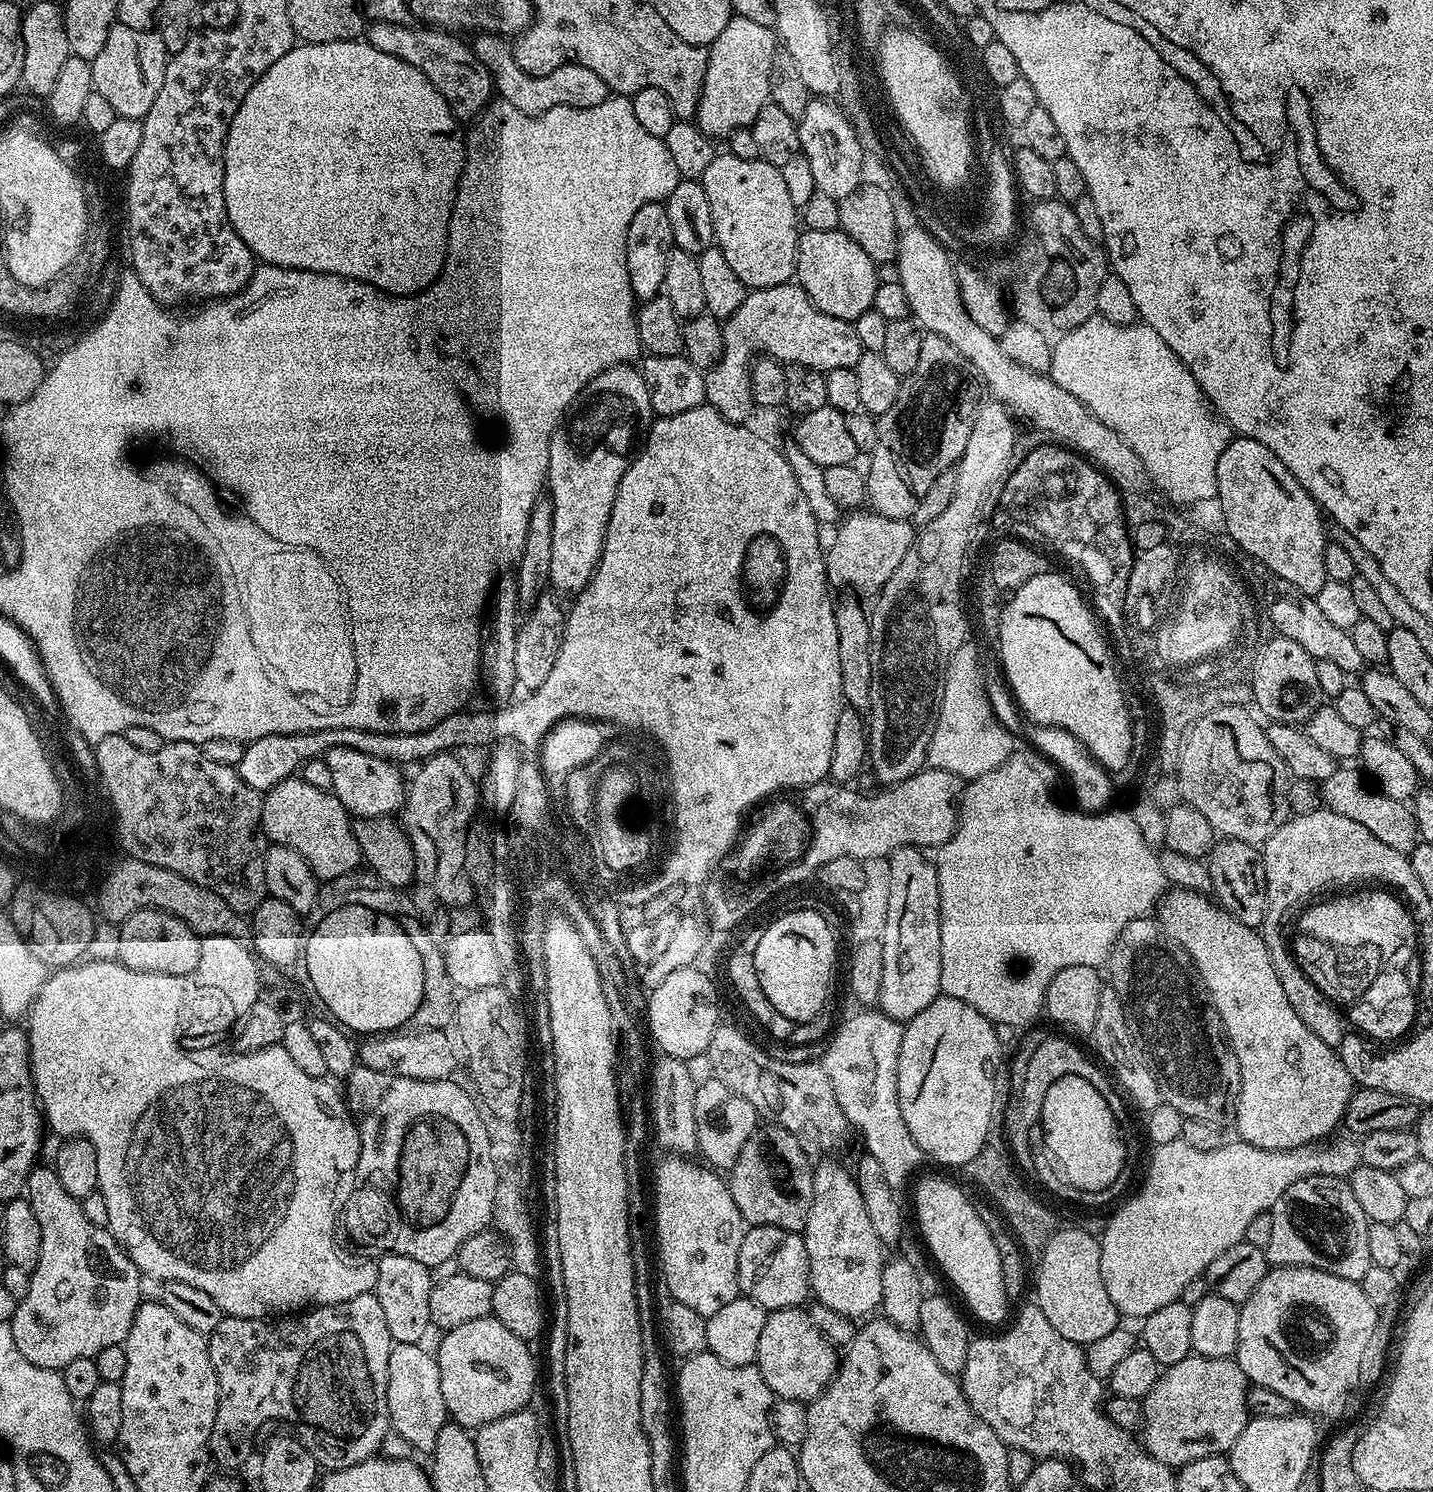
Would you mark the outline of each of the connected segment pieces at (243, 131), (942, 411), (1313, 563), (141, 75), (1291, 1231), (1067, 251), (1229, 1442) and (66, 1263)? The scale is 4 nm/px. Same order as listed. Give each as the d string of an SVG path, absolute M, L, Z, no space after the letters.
M360 38L326 42L325 44L297 43L286 54L282 54L282 58L278 58L278 62L274 62L274 66L270 66L270 70L266 70L266 74L262 74L262 78L258 78L258 82L254 82L254 86L250 86L238 114L234 114L234 118L228 124L228 137L224 143L226 214L238 234L238 238L242 238L242 242L246 242L246 246L250 246L257 261L283 268L297 268L303 272L325 272L335 276L344 276L348 280L361 280L362 283L374 286L379 292L386 292L390 296L413 296L415 292L423 292L434 283L440 276L441 270L444 269L444 256L448 253L448 227L452 217L456 187L464 169L466 136L463 131L460 133L460 128L462 128L461 121L457 120L448 103L442 98L442 94L438 94L438 90L434 90L430 78L426 78L426 74L422 74L422 70L414 70L414 66L410 66L410 62L402 62L402 58L394 58L394 54L382 54L382 50L378 50L373 44Z
M931 334L922 338L922 358L918 366L914 366L910 375L903 377L894 406L890 406L890 410L886 410L886 414L882 414L876 421L878 446L874 446L869 459L872 461L866 467L867 503L873 513L893 522L907 521L914 514L922 494L930 490L934 478L953 467L966 450L966 438L970 438L976 411L985 396L986 385L976 373L976 367L946 338Z
M1249 436L1233 438L1218 458L1216 500L1233 542L1246 555L1265 564L1276 580L1290 582L1307 596L1316 597L1328 580L1324 565L1325 517L1314 497L1274 453Z
M115 23L106 34L102 50L92 60L93 89L114 106L117 116L143 121L150 106L154 106L154 98L158 98L158 90L162 90L169 59L157 31L130 30L130 26Z
M1311 1176L1294 1182L1272 1207L1270 1242L1266 1249L1269 1265L1289 1268L1306 1266L1326 1270L1338 1278L1360 1281L1373 1264L1370 1258L1370 1221L1347 1179Z
M1059 198L1051 200L1038 200L1032 207L1032 228L1036 231L1036 236L1040 239L1039 247L1046 254L1056 256L1056 268L1051 268L1052 276L1047 275L1048 305L1051 307L1051 317L1056 324L1064 324L1068 329L1082 326L1084 322L1092 316L1097 315L1096 299L1098 290L1102 287L1102 282L1110 274L1110 265L1107 255L1099 243L1086 234L1082 234L1082 226L1078 226L1078 218L1075 211L1065 201Z
M1193 1354L1182 1358L1182 1362L1167 1365L1159 1373L1153 1388L1142 1399L1143 1451L1173 1470L1179 1470L1198 1458L1226 1454L1232 1449L1234 1442L1238 1442L1238 1434L1242 1434L1250 1419L1249 1387L1246 1374L1232 1358L1206 1358Z
M55 1167L33 1168L28 1175L26 1198L34 1210L34 1218L38 1218L42 1226L42 1254L38 1258L38 1266L30 1273L30 1290L26 1290L26 1298L17 1303L10 1321L14 1342L18 1350L22 1350L22 1358L34 1366L59 1370L73 1358L95 1358L99 1352L106 1350L106 1346L123 1344L134 1314L142 1303L142 1274L111 1232L94 1226L94 1222L86 1218L83 1203L66 1194L62 1182L58 1182Z

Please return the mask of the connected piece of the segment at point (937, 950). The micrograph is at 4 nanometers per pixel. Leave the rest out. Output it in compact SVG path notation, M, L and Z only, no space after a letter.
M911 846L894 850L887 857L890 870L890 900L886 913L883 936L879 938L882 946L882 990L878 1001L879 1011L901 1022L914 1019L930 1002L941 995L942 978L942 930L940 929L940 891L935 863L928 860L923 851Z

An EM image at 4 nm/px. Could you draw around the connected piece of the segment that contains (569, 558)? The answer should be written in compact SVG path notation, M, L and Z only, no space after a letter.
M631 363L619 364L598 374L578 394L567 416L564 417L548 444L547 491L554 506L554 530L550 545L549 585L560 592L581 592L590 582L598 562L602 558L602 546L606 542L606 526L610 522L610 510L614 510L616 488L622 482L633 455L632 443L636 431L647 433L654 423L650 402L650 390L644 381L643 371Z

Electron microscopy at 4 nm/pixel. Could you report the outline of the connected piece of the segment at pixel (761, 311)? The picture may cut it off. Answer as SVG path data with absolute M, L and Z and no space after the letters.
M796 282L749 291L742 306L738 306L738 310L734 310L734 314L730 314L730 318L723 321L723 325L724 353L714 367L707 369L704 377L706 386L704 399L707 407L718 410L718 414L722 414L722 418L735 424L744 424L747 416L754 412L751 367L752 361L757 359L758 354L771 356L773 360L779 360L785 366L797 364L825 373L830 370L855 368L862 351L855 327L847 320L834 318L830 314L818 310L818 306L814 306L814 302L806 294L806 290Z

